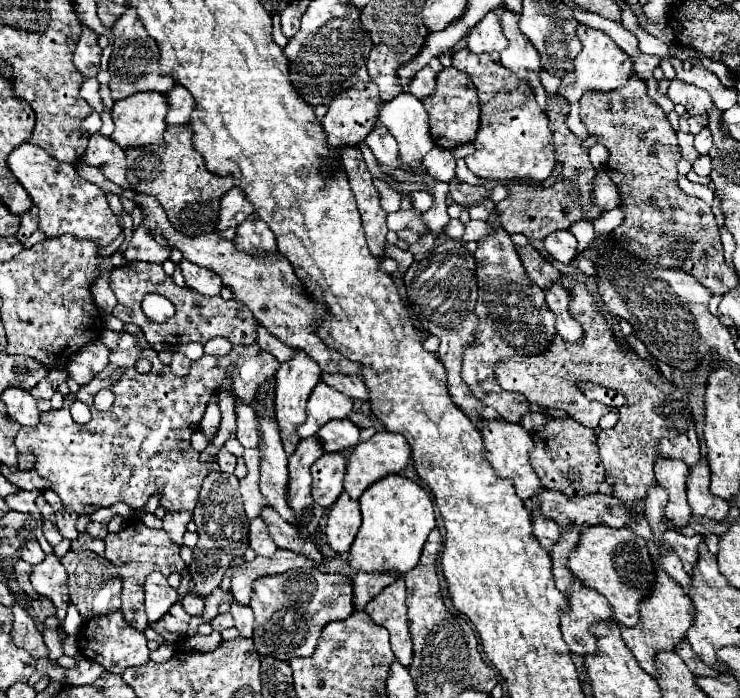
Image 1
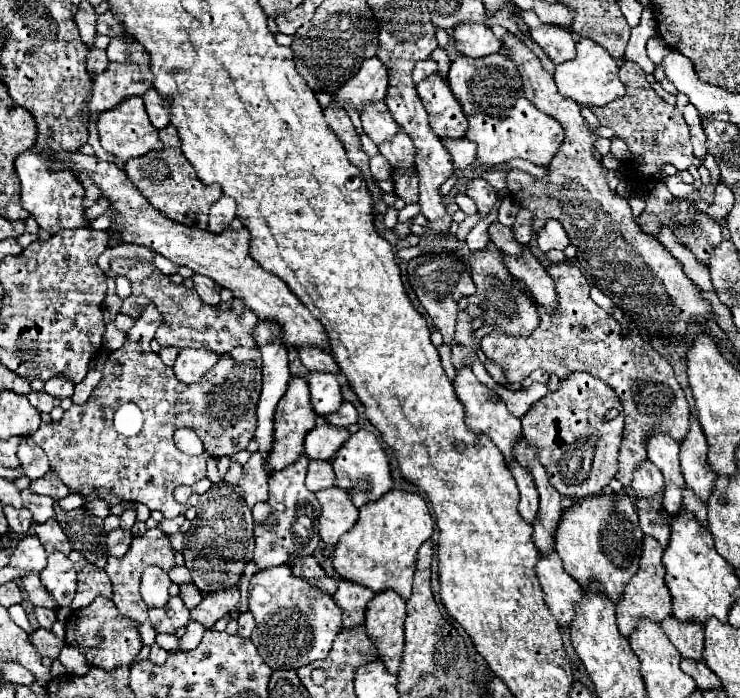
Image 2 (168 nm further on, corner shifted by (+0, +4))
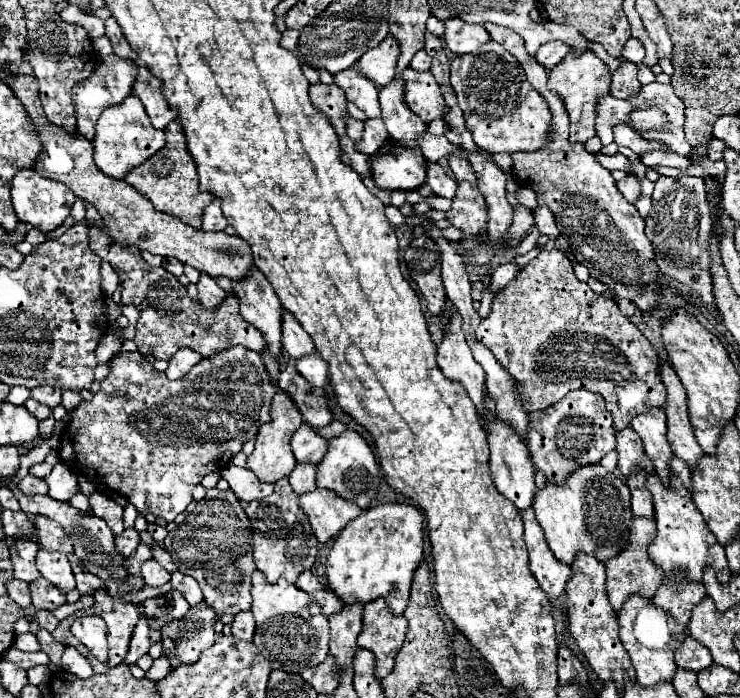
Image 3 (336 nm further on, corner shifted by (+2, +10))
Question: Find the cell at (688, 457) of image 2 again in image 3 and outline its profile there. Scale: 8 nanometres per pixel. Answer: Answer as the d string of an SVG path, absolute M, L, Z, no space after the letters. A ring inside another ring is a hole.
M660 361L660 381L666 387L666 425L668 425L668 443L672 447L672 453L682 457L690 469L696 469L696 459L704 455L700 449L690 421L688 421L688 407L686 407L686 393L680 385L680 379L676 377L674 369L668 361Z

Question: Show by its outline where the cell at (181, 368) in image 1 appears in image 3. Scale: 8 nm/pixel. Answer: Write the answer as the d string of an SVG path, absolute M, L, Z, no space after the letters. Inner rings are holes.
M180 349L170 361L168 361L168 369L166 369L166 375L170 379L182 379L202 357L192 351L192 349Z

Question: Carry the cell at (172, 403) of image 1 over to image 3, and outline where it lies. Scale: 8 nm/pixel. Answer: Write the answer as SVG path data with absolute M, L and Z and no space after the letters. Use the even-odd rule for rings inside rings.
M238 345L238 347L224 349L222 353L216 353L216 355L210 357L210 359L202 359L184 379L178 379L178 381L170 381L164 373L158 373L158 371L144 359L144 355L138 353L138 351L134 351L134 353L120 353L120 355L116 355L116 357L110 361L110 375L102 381L100 391L94 395L94 399L92 399L92 401L82 401L82 403L72 411L72 413L74 413L74 419L70 421L68 429L66 429L64 435L62 435L62 443L60 443L60 451L58 451L58 453L60 453L62 463L70 465L76 473L82 473L82 475L86 475L86 477L92 479L92 481L96 481L96 479L100 477L100 485L104 485L106 489L110 489L110 491L114 491L114 493L124 495L124 497L138 509L140 515L146 517L148 513L152 513L152 515L156 515L156 517L164 517L166 521L174 521L174 517L176 517L178 513L182 513L182 511L192 503L192 489L194 489L194 485L198 485L198 483L202 481L202 477L206 477L208 473L214 473L214 471L218 473L218 471L222 471L222 469L230 463L230 459L232 459L236 453L242 451L242 445L244 445L246 441L250 441L250 439L256 437L260 425L272 421L272 417L270 417L270 405L272 405L274 393L276 393L276 385L272 383L268 371L266 371L266 365L264 365L264 361L262 361L262 357L256 355L256 353L250 351L250 349L240 347L240 345ZM86 455L100 455L100 465L98 465L98 463L90 463L90 459L88 459Z

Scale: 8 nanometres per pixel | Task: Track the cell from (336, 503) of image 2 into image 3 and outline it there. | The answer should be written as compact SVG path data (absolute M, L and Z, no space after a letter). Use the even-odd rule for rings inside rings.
M326 489L304 493L298 499L298 505L308 517L310 527L320 543L336 537L348 525L348 521L362 513L354 501L346 501L338 493Z

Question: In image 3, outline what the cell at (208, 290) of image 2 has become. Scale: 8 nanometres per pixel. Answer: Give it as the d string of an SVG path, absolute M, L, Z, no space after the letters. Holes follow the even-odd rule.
M206 273L200 275L200 281L198 281L196 287L198 287L198 299L200 299L200 303L206 309L210 309L210 311L214 311L224 301L224 297L226 297L226 291L210 275L206 275Z

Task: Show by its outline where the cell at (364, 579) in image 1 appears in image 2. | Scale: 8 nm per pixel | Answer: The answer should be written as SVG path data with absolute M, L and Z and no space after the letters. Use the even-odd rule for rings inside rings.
M340 579L338 591L334 593L334 599L338 607L342 609L342 625L344 629L350 629L358 623L364 623L364 611L366 603L374 597L376 593L364 585L358 585L348 579Z

